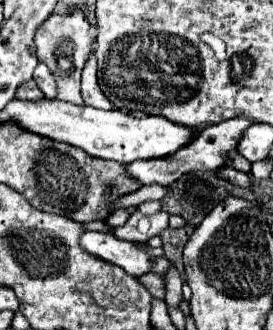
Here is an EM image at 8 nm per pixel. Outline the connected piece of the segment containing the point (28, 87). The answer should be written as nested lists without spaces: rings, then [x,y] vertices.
[[[26,81],[18,87],[16,99],[26,99],[26,101],[34,101],[34,99],[42,99],[42,91],[38,91],[38,85],[34,81]]]

